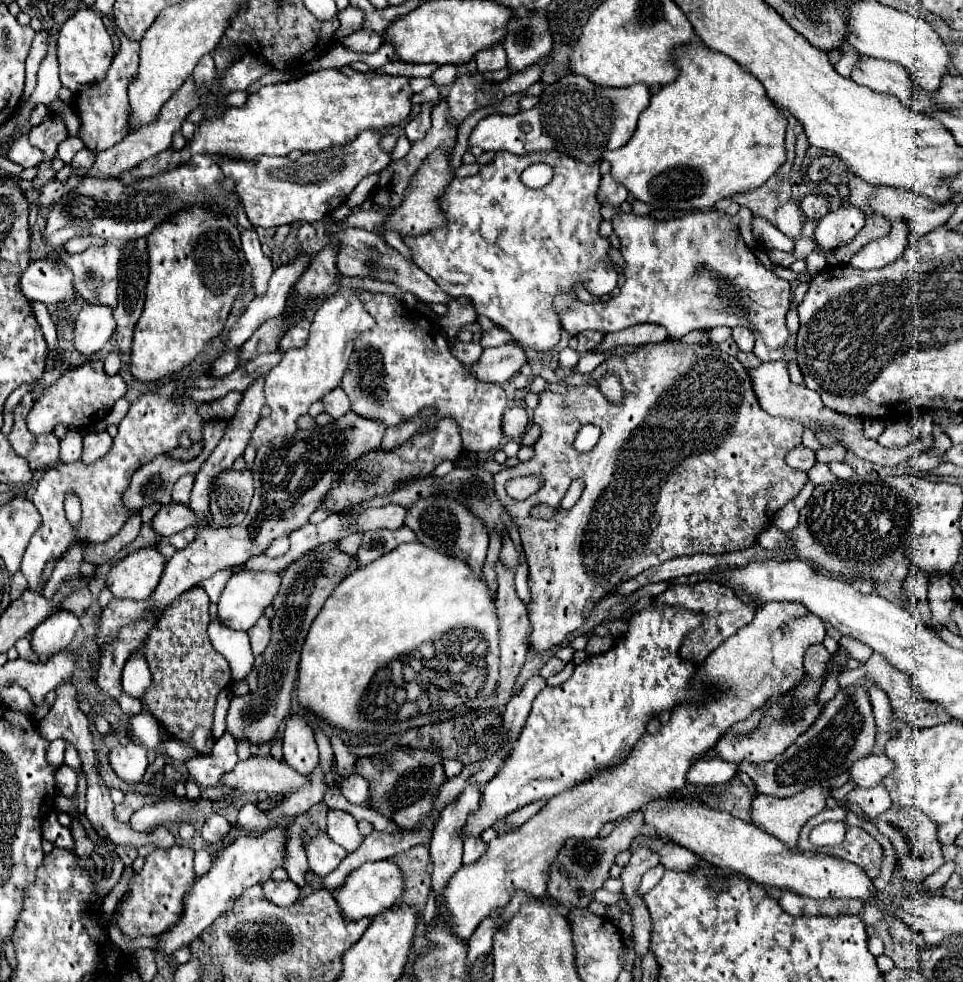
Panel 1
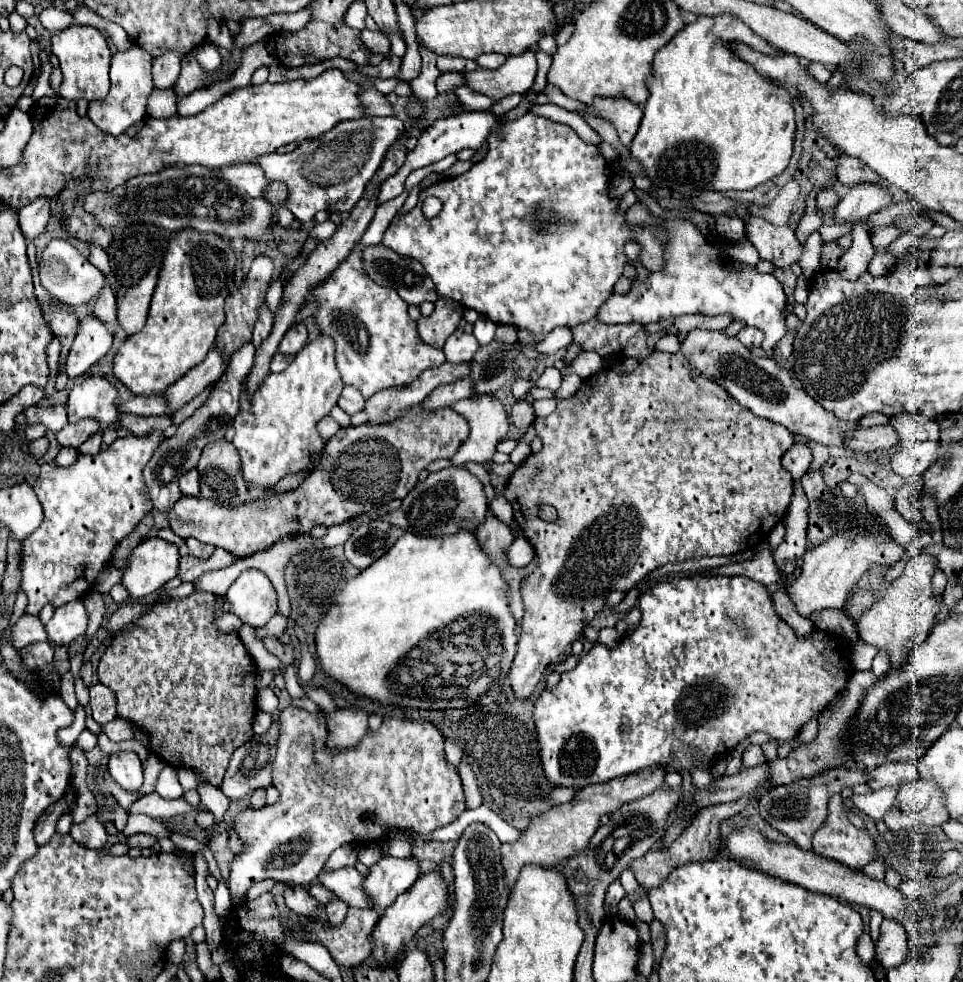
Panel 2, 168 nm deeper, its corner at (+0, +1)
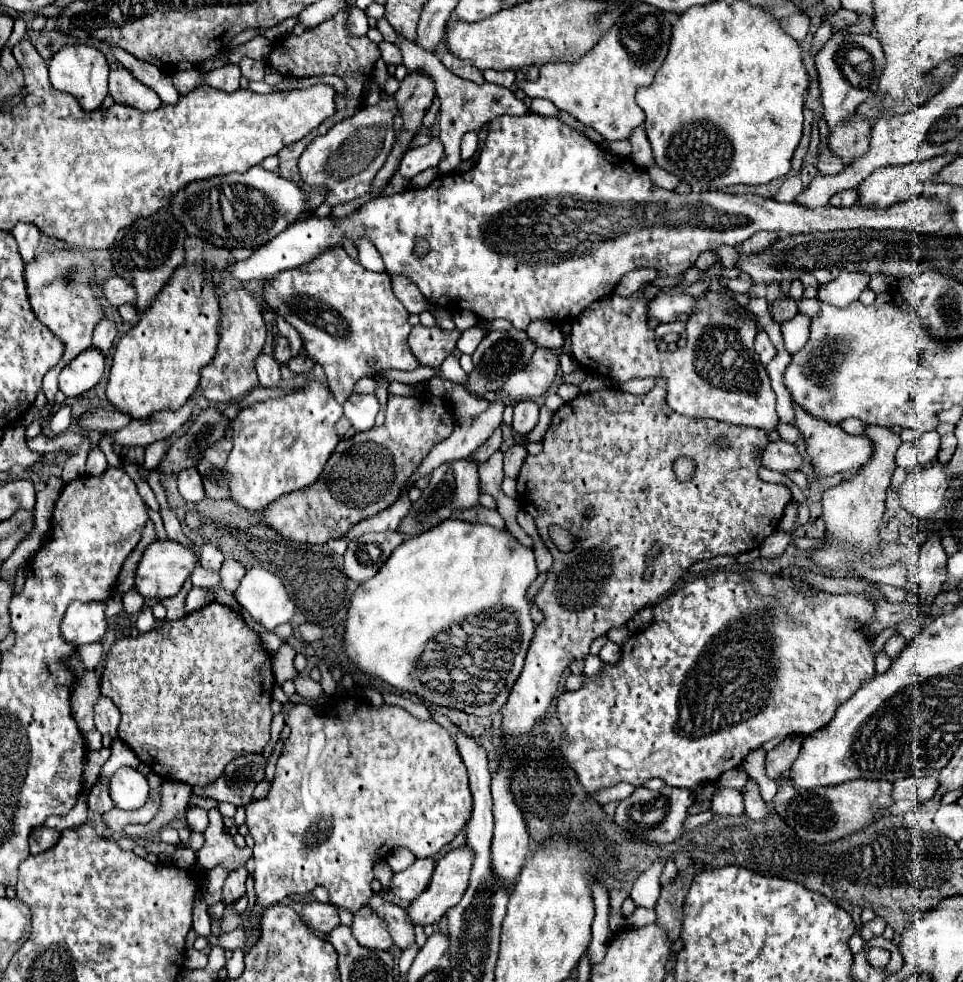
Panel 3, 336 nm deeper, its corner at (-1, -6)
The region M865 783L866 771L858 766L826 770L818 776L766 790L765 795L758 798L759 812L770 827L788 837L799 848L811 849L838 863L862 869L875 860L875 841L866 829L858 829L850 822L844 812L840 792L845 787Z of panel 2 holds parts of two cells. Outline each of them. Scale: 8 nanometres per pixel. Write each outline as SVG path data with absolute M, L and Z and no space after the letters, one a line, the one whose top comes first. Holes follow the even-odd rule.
M858 766L841 767L826 770L811 778L804 778L798 780L793 784L787 784L787 786L777 786L766 790L765 795L759 797L759 812L762 815L762 819L766 820L770 827L778 830L781 834L792 840L792 843L798 845L799 848L811 849L812 836L814 832L823 826L826 821L826 815L829 807L829 798L838 794L845 787L851 788L857 784L867 783L866 771Z
M840 793L829 798L826 821L812 836L811 850L820 855L827 855L831 860L855 869L862 869L875 860L875 841L866 829L858 829L846 816L843 797Z

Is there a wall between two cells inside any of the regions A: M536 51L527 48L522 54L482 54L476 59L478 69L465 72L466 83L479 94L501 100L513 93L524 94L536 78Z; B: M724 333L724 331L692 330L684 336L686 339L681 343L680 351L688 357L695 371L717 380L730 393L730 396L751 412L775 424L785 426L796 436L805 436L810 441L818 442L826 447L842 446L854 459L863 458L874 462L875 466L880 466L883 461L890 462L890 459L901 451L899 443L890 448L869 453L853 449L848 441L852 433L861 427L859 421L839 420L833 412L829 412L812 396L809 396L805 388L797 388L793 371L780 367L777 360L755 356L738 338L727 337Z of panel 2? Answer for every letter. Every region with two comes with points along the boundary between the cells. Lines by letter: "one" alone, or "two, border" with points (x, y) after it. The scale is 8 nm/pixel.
A: two, border (507, 56), (503, 63), (493, 69), (478, 67)
B: one

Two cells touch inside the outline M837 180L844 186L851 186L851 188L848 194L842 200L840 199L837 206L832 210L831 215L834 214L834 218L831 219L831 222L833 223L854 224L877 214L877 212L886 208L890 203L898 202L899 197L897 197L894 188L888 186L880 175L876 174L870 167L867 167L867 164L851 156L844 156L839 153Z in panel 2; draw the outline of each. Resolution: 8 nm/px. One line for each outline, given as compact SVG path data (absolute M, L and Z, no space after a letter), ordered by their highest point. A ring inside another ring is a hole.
M839 153L837 180L844 184L844 186L851 187L857 186L858 184L878 184L879 187L887 188L887 191L891 192L893 203L898 202L899 197L897 197L894 188L888 186L880 175L876 174L870 167L867 167L867 164L852 158L851 156L844 156Z
M858 184L851 187L848 194L840 199L832 210L834 218L831 222L838 224L854 224L869 216L877 214L892 203L893 197L887 188L878 184Z

